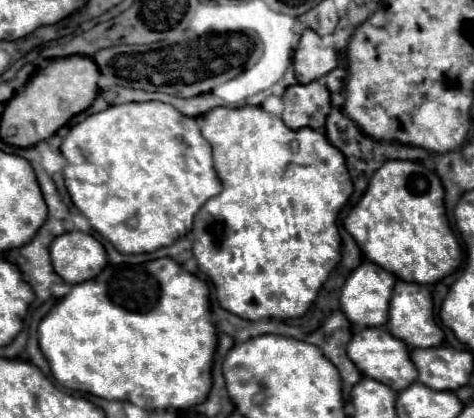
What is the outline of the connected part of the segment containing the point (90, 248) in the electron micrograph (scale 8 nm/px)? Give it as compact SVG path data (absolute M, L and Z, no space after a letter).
M70 231L50 245L54 271L70 285L94 279L108 263L108 255L90 233Z

